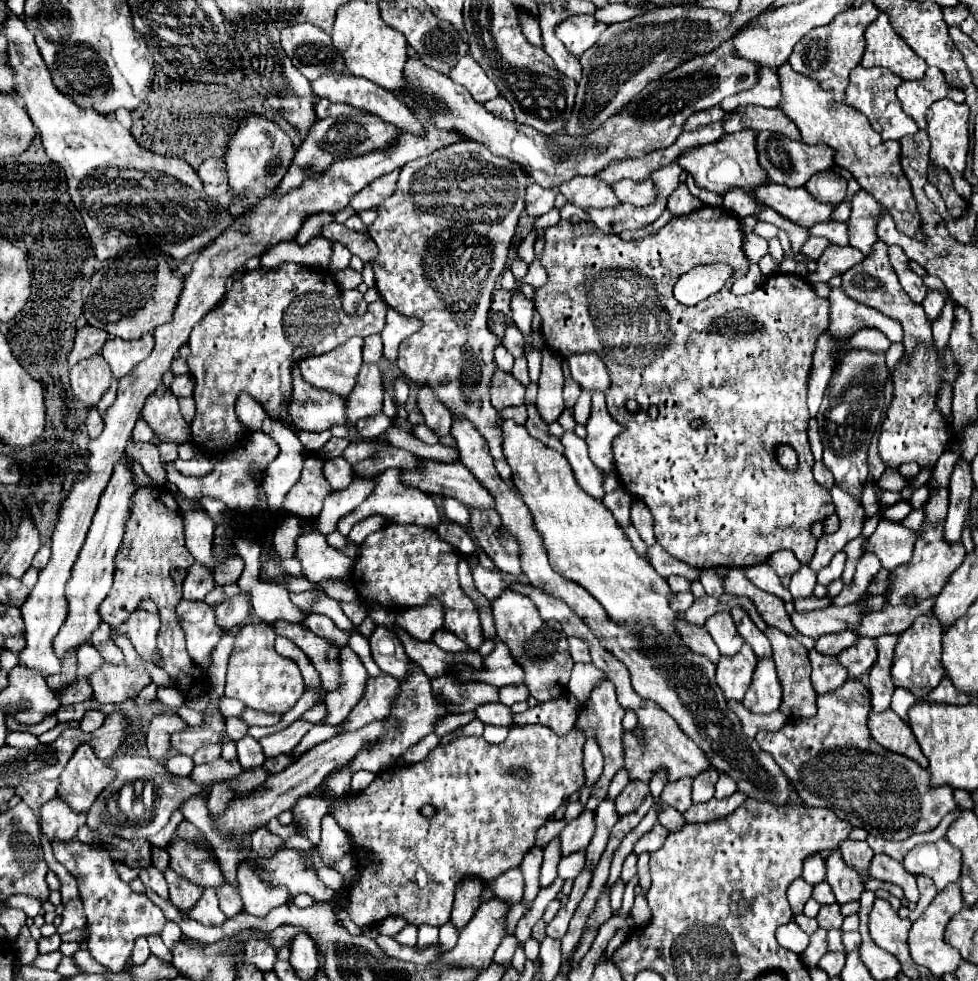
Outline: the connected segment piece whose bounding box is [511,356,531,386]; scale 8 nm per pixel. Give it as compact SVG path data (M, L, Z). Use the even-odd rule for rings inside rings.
M525 356L515 358L515 366L513 366L511 374L513 374L521 384L525 384L525 386L531 382L531 380L529 380L529 374L527 374L527 360L525 360Z

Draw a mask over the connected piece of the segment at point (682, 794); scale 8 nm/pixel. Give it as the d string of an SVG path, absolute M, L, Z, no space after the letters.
M677 780L673 784L667 784L661 802L667 806L673 806L679 812L685 812L691 806L691 780Z

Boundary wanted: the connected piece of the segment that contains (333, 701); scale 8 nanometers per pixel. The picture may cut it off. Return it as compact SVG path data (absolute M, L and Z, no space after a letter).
M351 648L341 650L341 688L327 692L325 706L327 706L327 726L342 723L359 702L365 690L367 672L361 664L359 656Z

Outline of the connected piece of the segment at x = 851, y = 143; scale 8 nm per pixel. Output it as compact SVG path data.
M787 62L777 68L779 74L779 88L781 88L781 104L779 110L787 114L795 126L799 128L803 142L815 144L823 142L837 154L837 166L847 168L853 178L859 182L859 186L873 194L877 202L881 202L889 214L893 216L899 230L903 230L907 236L915 238L919 236L919 214L917 206L911 194L911 186L901 170L899 162L899 142L889 140L885 142L867 122L867 118L853 110L853 106L845 102L835 102L833 94L829 90L821 90L821 84L815 78L809 78L805 74L797 74Z

